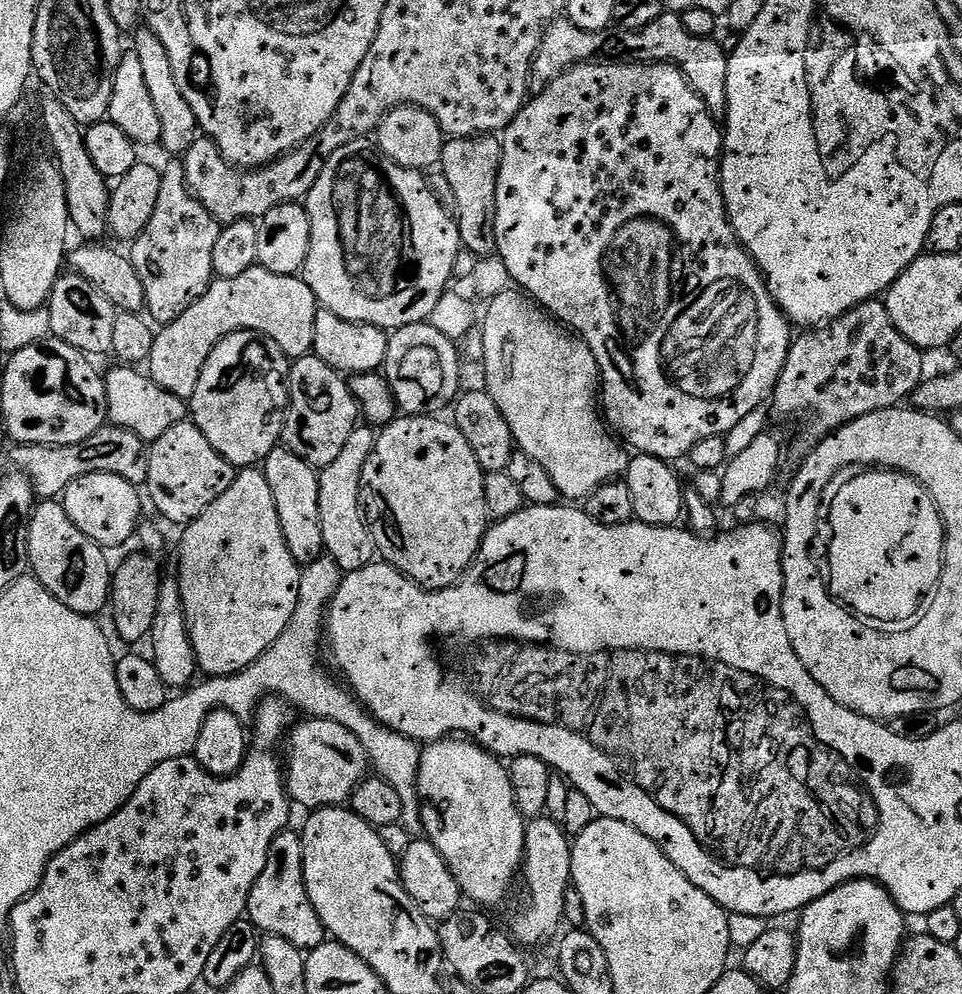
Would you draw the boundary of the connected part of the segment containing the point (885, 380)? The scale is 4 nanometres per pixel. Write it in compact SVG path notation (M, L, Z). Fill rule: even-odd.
M879 299L868 300L852 308L846 315L832 321L827 330L808 330L800 335L793 339L792 347L788 349L784 369L772 391L770 408L775 419L777 416L780 420L797 420L804 424L804 432L812 442L823 440L851 420L903 405L907 401L904 399L907 396L909 399L925 379L925 353L897 330L886 306Z

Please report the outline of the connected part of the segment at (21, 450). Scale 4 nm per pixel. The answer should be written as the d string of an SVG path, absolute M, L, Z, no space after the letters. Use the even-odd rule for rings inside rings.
M105 426L95 432L86 442L58 446L57 444L22 444L13 447L13 469L27 476L40 500L63 497L70 482L78 482L86 474L118 474L126 482L137 486L148 482L148 448L146 441L125 428Z

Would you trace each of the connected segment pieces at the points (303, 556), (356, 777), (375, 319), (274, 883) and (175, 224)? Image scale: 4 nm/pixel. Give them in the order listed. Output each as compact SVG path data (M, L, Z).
M278 446L264 459L262 471L266 482L270 482L270 494L274 494L274 502L278 506L278 522L282 522L282 534L286 538L286 546L290 546L290 554L294 554L296 563L301 566L318 562L325 551L322 510L318 508L320 477L317 469L286 446Z
M304 718L286 737L286 787L297 805L315 810L343 805L369 775L368 752L346 726L333 720Z
M357 142L342 146L342 150L334 150L334 154L330 154L326 166L322 166L322 174L318 174L318 182L314 182L314 186L308 192L306 207L310 218L310 250L302 269L302 279L310 286L310 290L316 296L317 305L323 311L338 314L338 318L348 322L369 324L385 330L425 323L444 294L449 291L448 283L453 283L455 260L462 251L460 226L456 223L455 215L449 209L448 212L444 209L443 202L436 197L435 190L428 185L428 180L424 177L427 175L421 169L404 168L389 160L383 152L375 147L364 149L362 145L363 143Z
M299 831L279 832L268 851L266 870L254 882L254 890L248 899L247 919L256 925L261 933L286 938L301 950L317 948L325 943L324 923L318 918L308 897L304 881L304 841Z
M176 162L167 169L163 169L160 178L160 193L158 206L154 210L154 218L146 226L146 230L131 245L130 259L134 270L138 270L138 278L146 290L146 312L157 325L163 326L174 322L178 314L190 310L202 294L212 285L214 279L214 242L218 242L221 230L220 221L212 217L210 210L191 191L184 177L183 163Z

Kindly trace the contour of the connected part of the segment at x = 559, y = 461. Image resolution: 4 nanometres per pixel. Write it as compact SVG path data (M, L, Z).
M504 291L487 301L486 308L488 313L482 316L483 387L490 398L494 398L498 410L502 410L502 418L506 418L510 426L515 447L534 458L534 462L542 462L542 466L546 466L546 474L554 478L554 486L558 486L561 497L568 502L583 501L602 485L623 477L627 473L630 456L624 453L625 445L606 427L605 417L598 407L598 393L602 388L600 367L587 344L561 327L523 291Z

